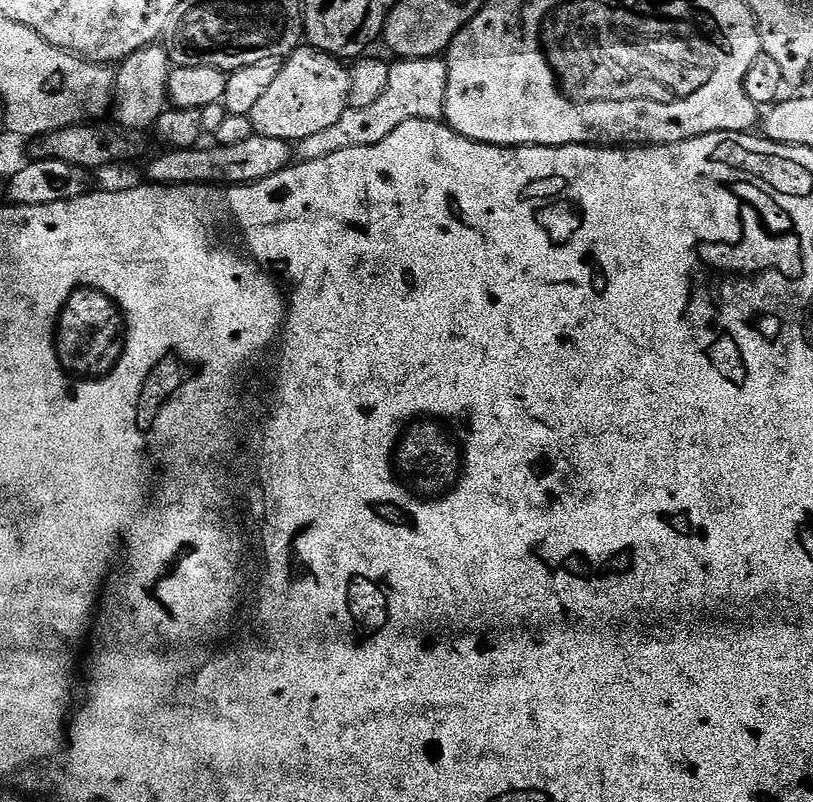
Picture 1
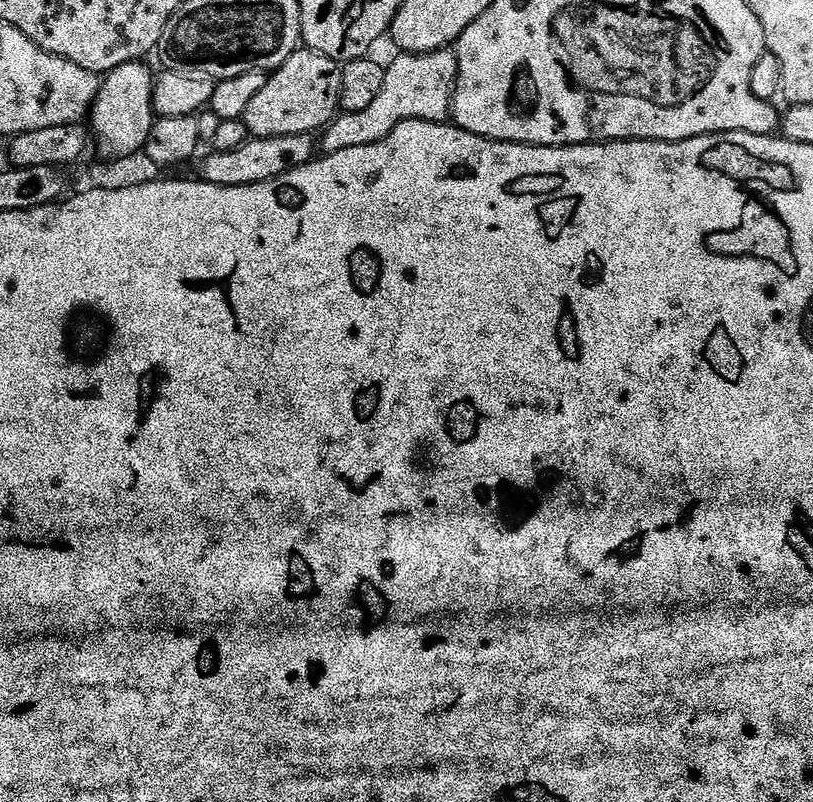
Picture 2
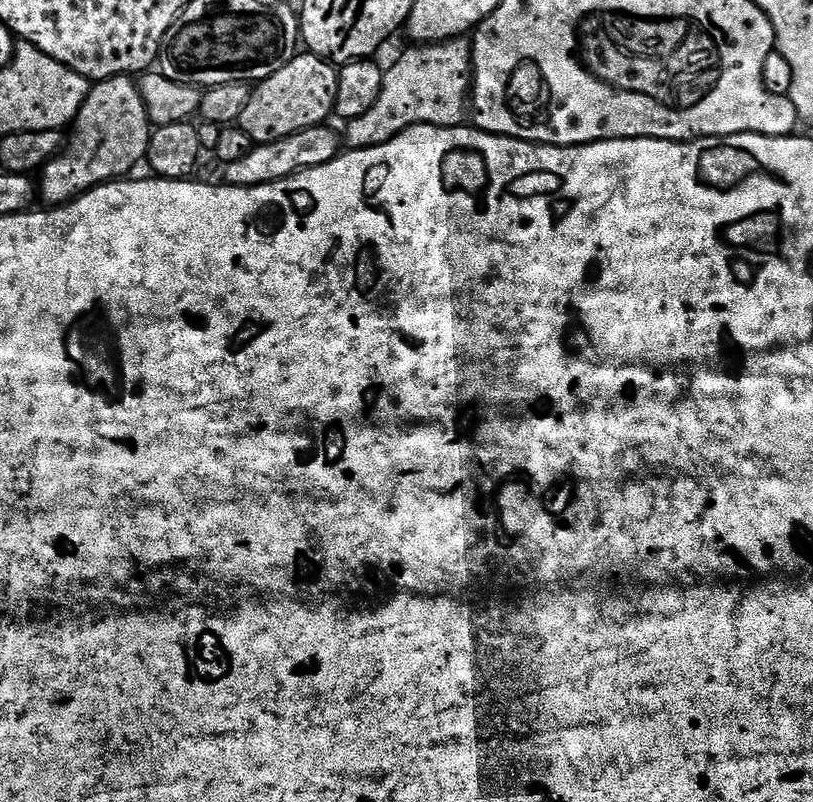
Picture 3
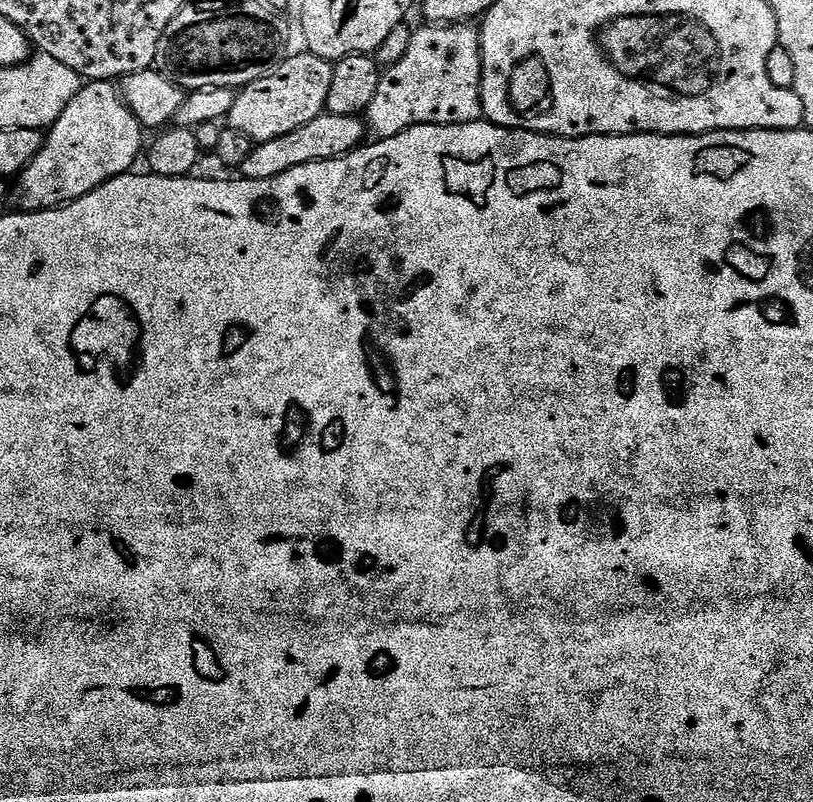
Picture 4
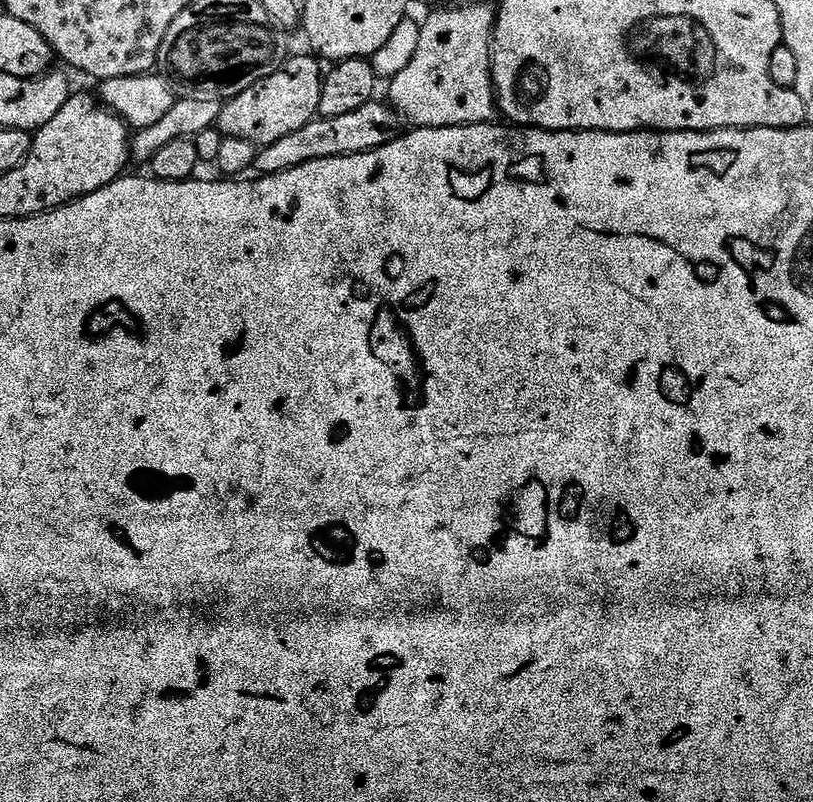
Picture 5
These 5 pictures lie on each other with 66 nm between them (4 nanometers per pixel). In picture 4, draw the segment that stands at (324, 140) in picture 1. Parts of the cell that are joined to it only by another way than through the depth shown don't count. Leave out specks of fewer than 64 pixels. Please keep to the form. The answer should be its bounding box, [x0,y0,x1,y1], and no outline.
[366,22,481,140]

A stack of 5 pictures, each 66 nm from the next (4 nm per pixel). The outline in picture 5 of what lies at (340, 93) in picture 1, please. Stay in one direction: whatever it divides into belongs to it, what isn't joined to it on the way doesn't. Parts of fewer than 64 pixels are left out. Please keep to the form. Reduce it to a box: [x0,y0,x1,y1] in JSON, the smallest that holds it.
[218,55,324,146]

